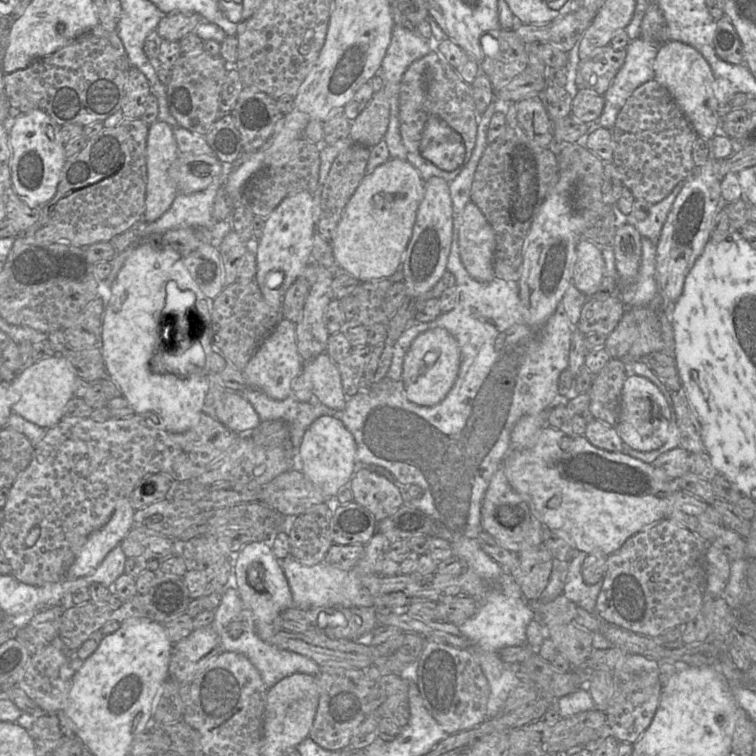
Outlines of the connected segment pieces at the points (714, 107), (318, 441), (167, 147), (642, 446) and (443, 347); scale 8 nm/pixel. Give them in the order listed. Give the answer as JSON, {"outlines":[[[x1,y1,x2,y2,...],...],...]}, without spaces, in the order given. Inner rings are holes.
{"outlines":[[[673,40,662,43,655,58,654,72,654,80,669,92,699,138,711,140,720,134,721,108,714,96,713,72,694,47]],[[323,415,304,433,295,468,299,468,327,499,332,499,342,487,349,485,356,472,356,450,355,439,343,422,336,417]],[[161,120,149,126,146,146,147,185,143,221,154,222,172,205,178,189,169,169,179,154,172,127]],[[627,375,621,393,616,431,630,448,648,452,661,447,668,437,670,409,660,389,648,378]],[[433,328,412,342,403,365,402,383,407,398,416,405,432,407,441,403,457,379,461,353,457,340,444,328]]]}

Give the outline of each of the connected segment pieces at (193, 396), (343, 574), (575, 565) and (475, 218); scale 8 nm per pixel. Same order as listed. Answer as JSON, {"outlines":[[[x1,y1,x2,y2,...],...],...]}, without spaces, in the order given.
{"outlines":[[[139,244,133,247,111,285,111,297,106,304,100,339,100,350,105,368,111,379,119,386,122,396,129,402,135,414,142,416,147,422,159,429,174,433,182,433,194,426,201,413,208,391,208,374,211,371,193,371,187,377,179,377,173,373,156,373,151,370,151,361,158,351,160,342,171,346,175,333,167,330,169,340,164,338,164,321,161,323,162,309,165,306,166,283,173,280,181,290,190,290,195,294,196,301,193,310,197,313,198,321,202,323,204,333,211,326,211,299,200,289,187,270,183,256,173,248,154,247]],[[376,532,373,538,364,546,365,554,363,558,351,570,340,569,326,561,313,566,306,566,290,555,283,560,279,560,291,590,293,607,301,610,314,609,315,607,376,609,369,591,362,584,362,578,374,574,377,559,387,552,390,545,391,543,383,534]],[[580,551,569,561,569,568,566,577,566,583,564,584,563,594,569,600,585,609,586,611,590,613,596,613,596,602,603,585,604,574,603,578,601,578,601,580,599,580,596,584,588,585,584,582,582,577,582,565,587,554,588,553]],[[468,202,459,229,459,251,472,278,480,282,495,278,495,245,495,233,485,215,475,203]]]}

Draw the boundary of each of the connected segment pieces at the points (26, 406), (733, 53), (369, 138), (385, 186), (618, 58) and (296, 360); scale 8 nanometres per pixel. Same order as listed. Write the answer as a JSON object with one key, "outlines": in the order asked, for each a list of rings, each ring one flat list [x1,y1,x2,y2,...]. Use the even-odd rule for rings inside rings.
{"outlines":[[[59,354,30,362,11,382,11,389,19,394,12,412,44,429,55,426,63,418,66,404,74,397,76,378,68,362]],[[724,15,717,21,714,38,716,54,724,61,733,65,744,63,743,45,730,18]],[[384,86,374,95,365,109,351,121,349,138,372,147,384,139,390,118,390,104]],[[391,157,366,174,345,206,331,240,337,267,361,283,391,278,402,266,424,191,420,173,406,160]],[[610,44,594,51,587,59,580,61,576,74,577,88,603,96,625,58,626,49,615,49]],[[282,318,272,332,260,343,243,373,250,387,264,392,273,399,281,400,292,395,292,382,302,372,303,364,304,361,297,348,296,324]]]}

